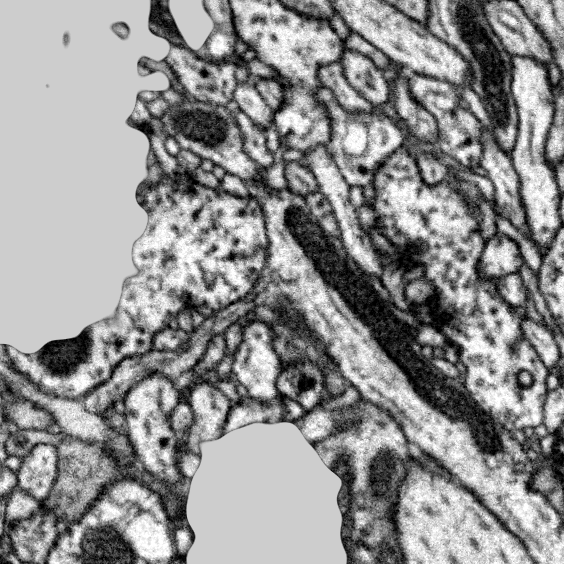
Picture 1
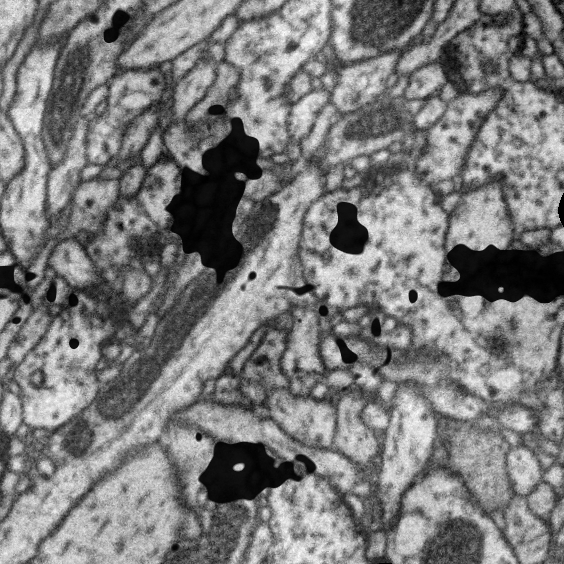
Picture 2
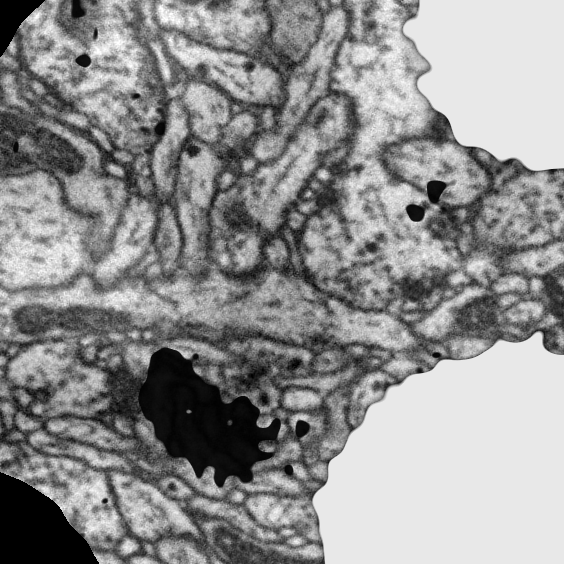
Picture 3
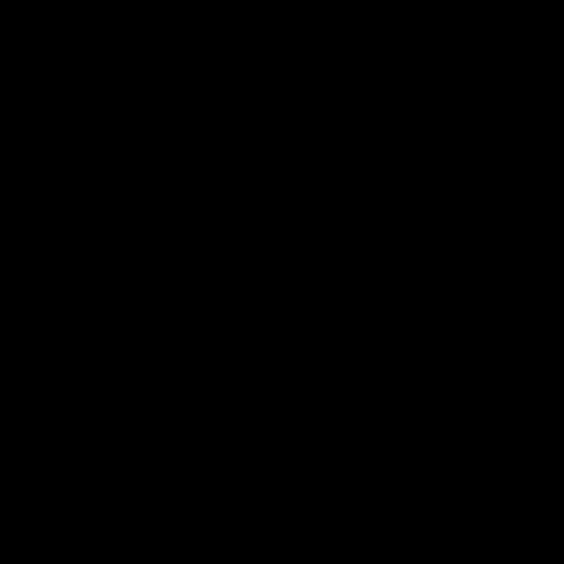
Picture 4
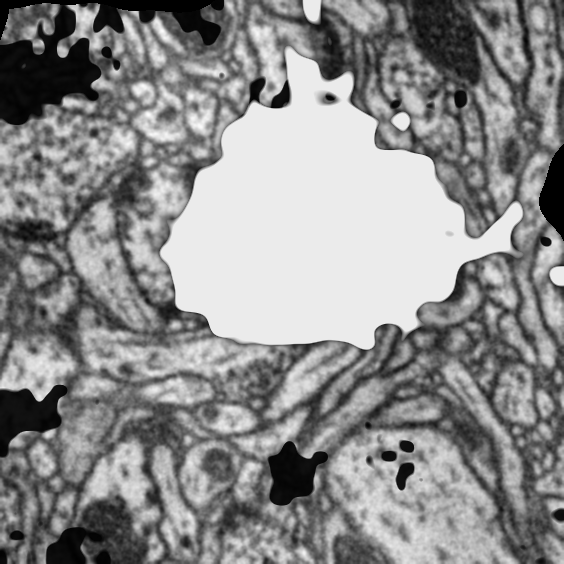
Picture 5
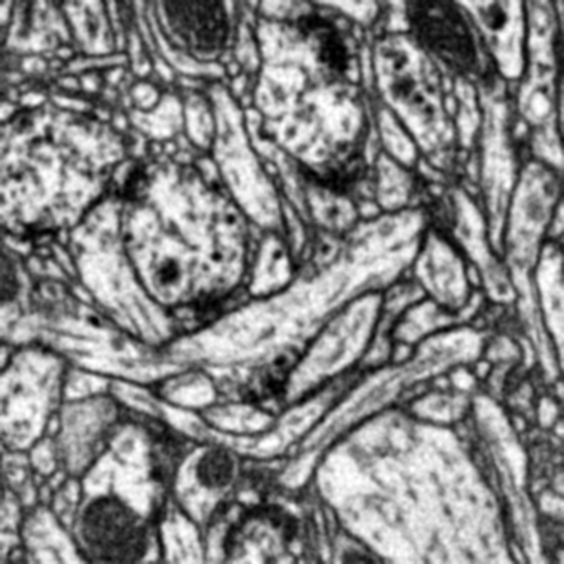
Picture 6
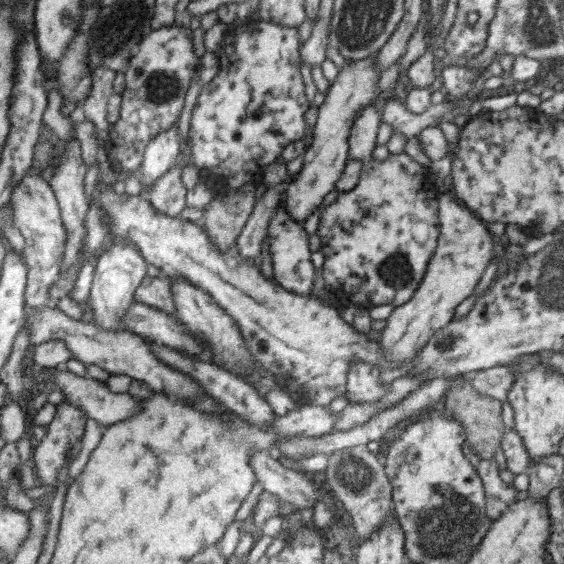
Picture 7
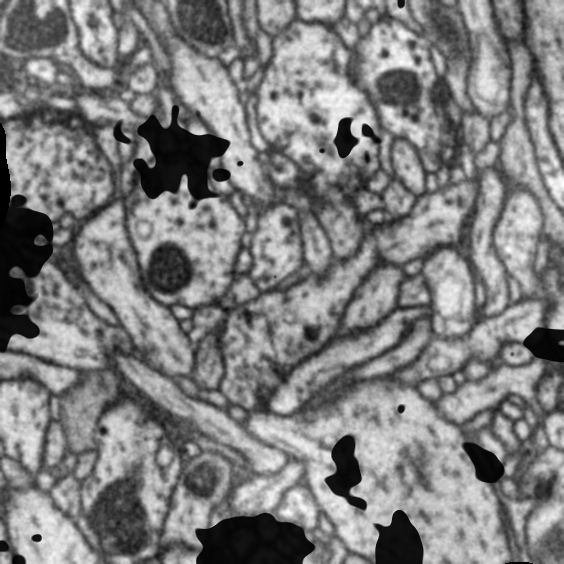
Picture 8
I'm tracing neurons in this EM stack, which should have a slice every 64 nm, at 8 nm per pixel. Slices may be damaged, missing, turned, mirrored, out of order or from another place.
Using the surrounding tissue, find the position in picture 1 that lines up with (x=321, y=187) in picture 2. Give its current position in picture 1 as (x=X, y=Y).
(x=242, y=187)

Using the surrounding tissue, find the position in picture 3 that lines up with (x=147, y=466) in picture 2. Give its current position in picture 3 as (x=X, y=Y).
(x=56, y=255)

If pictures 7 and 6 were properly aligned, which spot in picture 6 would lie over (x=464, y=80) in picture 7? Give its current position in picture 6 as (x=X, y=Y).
(x=99, y=80)

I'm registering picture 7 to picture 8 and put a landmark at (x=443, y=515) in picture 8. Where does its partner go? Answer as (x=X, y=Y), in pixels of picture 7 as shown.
(x=120, y=515)

